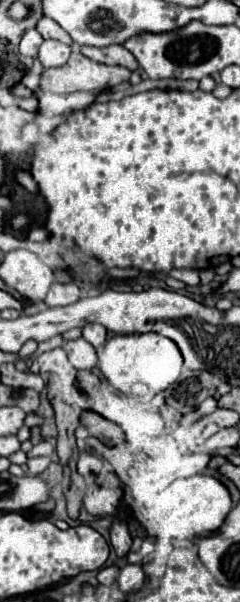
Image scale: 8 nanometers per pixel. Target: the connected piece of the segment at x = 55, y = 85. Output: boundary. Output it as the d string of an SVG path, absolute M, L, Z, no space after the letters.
M74 52L70 60L60 68L44 68L42 88L50 92L82 92L106 86L116 86L130 78L130 70L124 66L108 66L94 62L80 52Z

